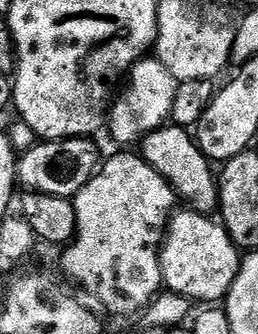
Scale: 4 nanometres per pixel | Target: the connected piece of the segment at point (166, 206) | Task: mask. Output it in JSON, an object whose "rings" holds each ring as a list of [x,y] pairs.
{"rings":[[[133,153],[105,158],[74,202],[76,236],[63,248],[63,274],[89,296],[97,295],[116,315],[143,312],[162,291],[160,253],[169,219],[178,207],[176,190],[162,173]]]}

